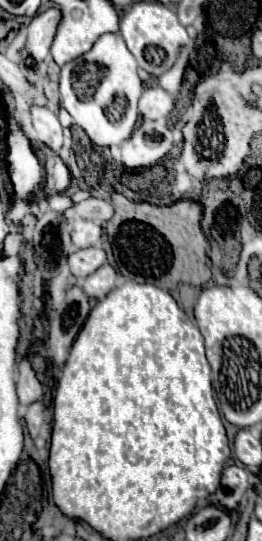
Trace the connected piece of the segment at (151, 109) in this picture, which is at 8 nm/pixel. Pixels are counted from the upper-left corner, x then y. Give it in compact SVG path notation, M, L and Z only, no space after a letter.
M162 87L144 89L138 111L144 119L166 119L174 107L174 99Z

